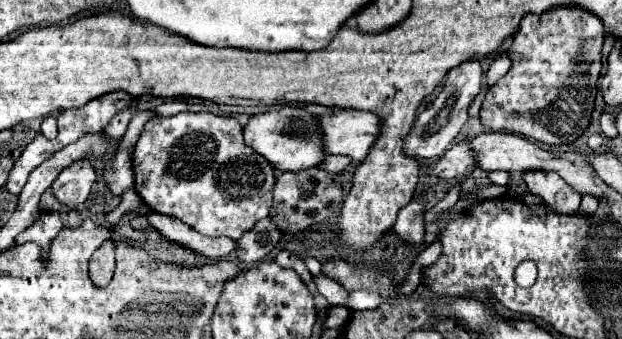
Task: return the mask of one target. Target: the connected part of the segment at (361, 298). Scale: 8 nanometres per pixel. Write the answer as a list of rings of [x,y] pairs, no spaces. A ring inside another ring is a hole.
[[[355,291],[349,294],[349,303],[352,310],[375,309],[381,304],[379,295],[372,292]]]

